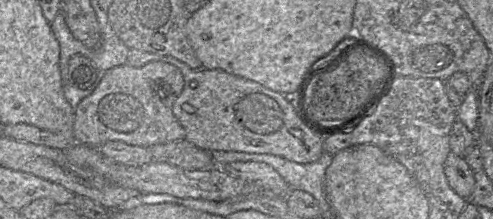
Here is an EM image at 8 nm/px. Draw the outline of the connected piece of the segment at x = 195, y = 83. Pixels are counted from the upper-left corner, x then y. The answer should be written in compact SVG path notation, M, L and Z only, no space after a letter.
M130 49L129 66L140 68L151 62L165 62L182 72L184 88L173 101L173 114L186 132L185 140L206 151L236 151L271 154L299 164L317 161L324 152L324 137L285 96L263 85L221 69L191 69L168 55Z

